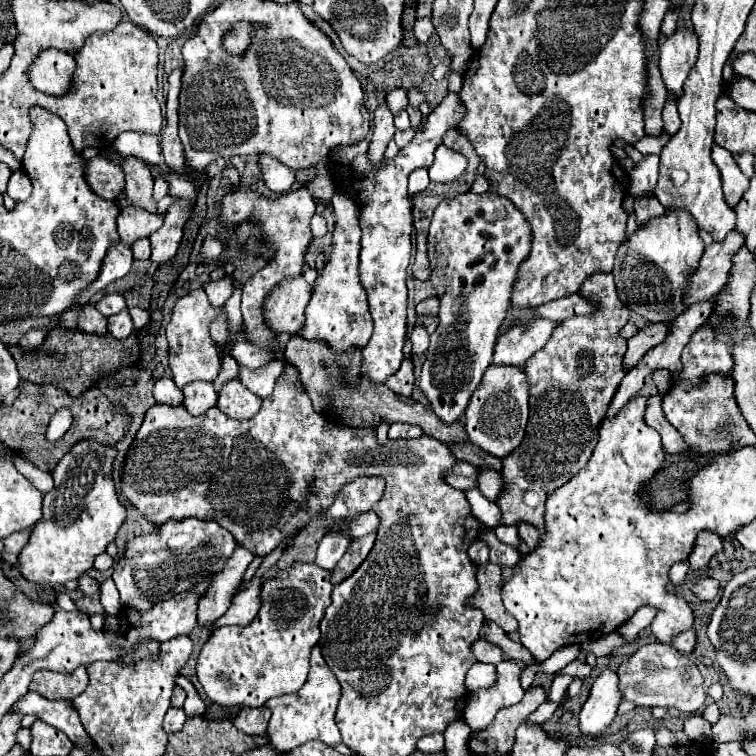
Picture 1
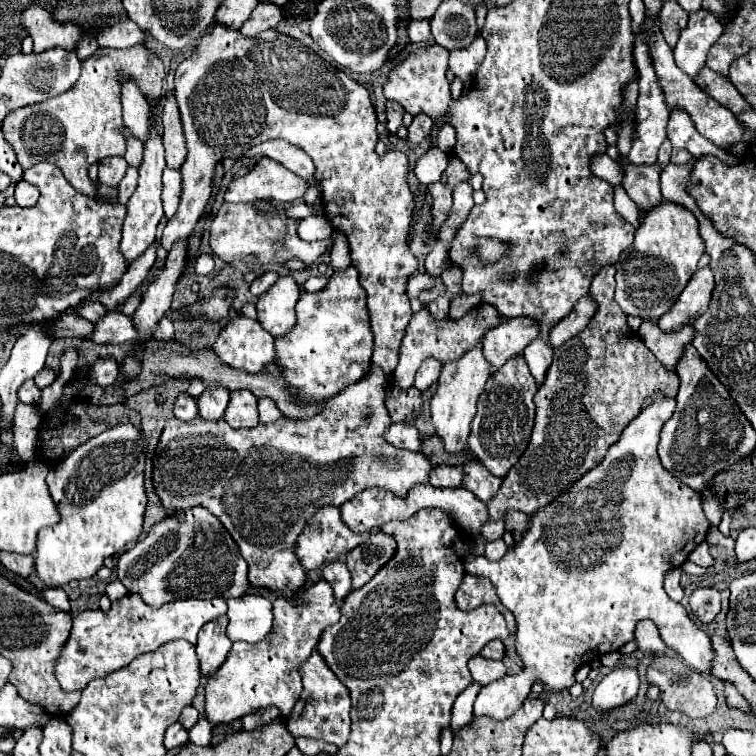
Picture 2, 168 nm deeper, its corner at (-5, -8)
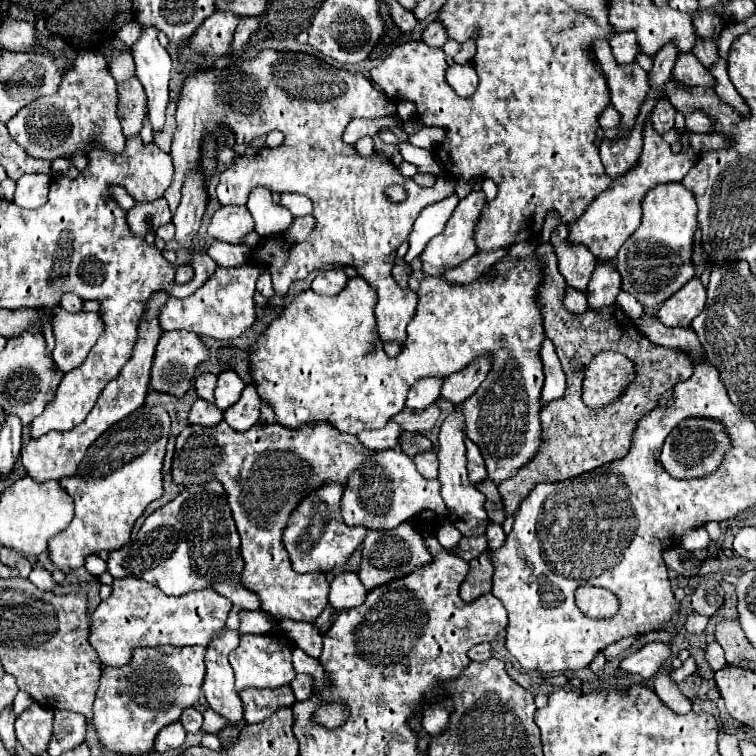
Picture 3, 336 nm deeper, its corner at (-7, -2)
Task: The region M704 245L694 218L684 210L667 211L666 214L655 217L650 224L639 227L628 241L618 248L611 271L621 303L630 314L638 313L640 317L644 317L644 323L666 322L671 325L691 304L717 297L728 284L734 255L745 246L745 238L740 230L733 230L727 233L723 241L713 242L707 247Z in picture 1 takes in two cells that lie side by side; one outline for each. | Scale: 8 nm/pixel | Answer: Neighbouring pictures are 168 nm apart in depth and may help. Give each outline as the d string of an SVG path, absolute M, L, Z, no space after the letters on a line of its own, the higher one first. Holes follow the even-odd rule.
M684 210L667 211L666 214L655 217L650 224L639 227L628 241L621 244L615 257L611 274L615 280L617 295L630 314L638 313L644 317L644 323L662 323L671 325L679 315L688 308L686 296L691 283L692 272L699 267L699 261L705 251L704 240L699 235L699 228L694 218Z
M740 230L729 231L721 242L713 242L705 247L699 267L692 272L687 290L687 304L717 297L728 284L734 255L745 246L745 238Z

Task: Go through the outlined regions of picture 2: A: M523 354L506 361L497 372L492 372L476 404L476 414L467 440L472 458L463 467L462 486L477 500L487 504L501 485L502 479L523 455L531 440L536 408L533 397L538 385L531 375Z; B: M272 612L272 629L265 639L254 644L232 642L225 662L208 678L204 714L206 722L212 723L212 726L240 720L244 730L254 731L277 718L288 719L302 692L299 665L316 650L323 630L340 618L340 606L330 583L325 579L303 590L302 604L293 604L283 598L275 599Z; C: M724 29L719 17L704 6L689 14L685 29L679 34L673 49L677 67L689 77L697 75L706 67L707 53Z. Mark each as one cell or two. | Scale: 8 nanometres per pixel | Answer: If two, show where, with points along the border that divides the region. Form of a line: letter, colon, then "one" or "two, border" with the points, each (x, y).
A: two, border (473, 457), (490, 473), (501, 479)
B: two, border (281, 716), (279, 709), (276, 706), (270, 705), (244, 714), (239, 719)
C: one

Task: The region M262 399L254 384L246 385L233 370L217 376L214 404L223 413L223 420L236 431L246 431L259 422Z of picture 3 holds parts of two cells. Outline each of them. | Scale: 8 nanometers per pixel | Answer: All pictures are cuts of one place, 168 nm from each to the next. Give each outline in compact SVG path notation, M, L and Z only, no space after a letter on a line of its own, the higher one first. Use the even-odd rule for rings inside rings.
M224 370L217 376L216 387L214 390L214 404L220 411L225 411L228 407L235 404L241 397L243 388L246 384L241 381L237 373L233 370Z
M254 384L243 388L235 404L223 411L223 420L236 431L246 431L259 422L262 399Z

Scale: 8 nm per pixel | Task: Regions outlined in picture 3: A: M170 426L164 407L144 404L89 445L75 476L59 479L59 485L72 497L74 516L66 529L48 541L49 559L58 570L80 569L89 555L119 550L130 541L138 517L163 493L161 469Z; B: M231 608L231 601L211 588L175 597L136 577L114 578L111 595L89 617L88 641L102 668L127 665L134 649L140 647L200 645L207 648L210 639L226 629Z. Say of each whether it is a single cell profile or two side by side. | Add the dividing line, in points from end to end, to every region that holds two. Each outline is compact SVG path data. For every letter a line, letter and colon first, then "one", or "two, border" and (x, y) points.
A: one
B: one

